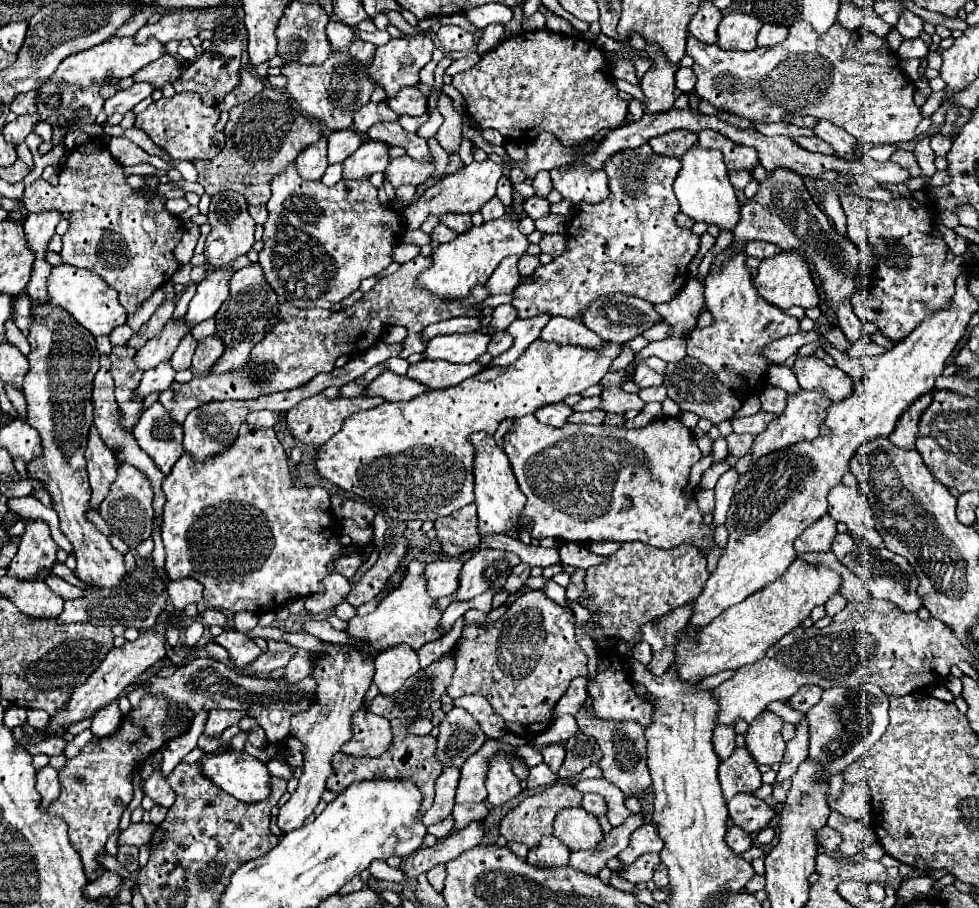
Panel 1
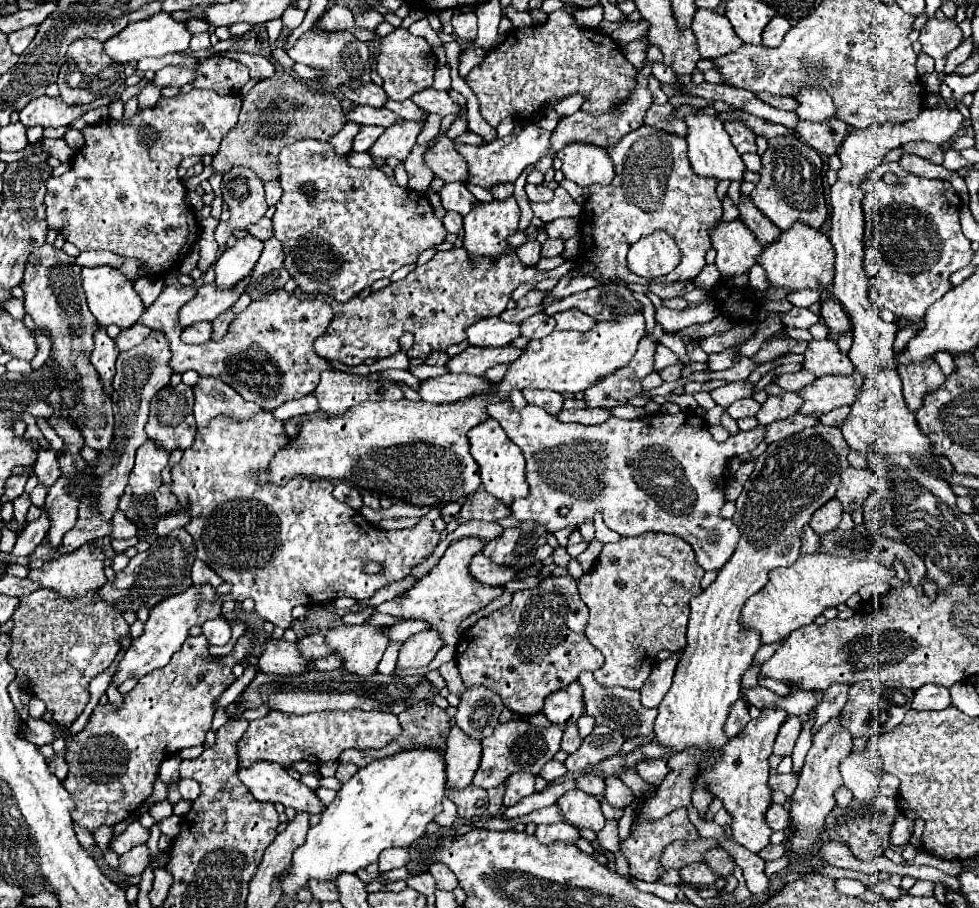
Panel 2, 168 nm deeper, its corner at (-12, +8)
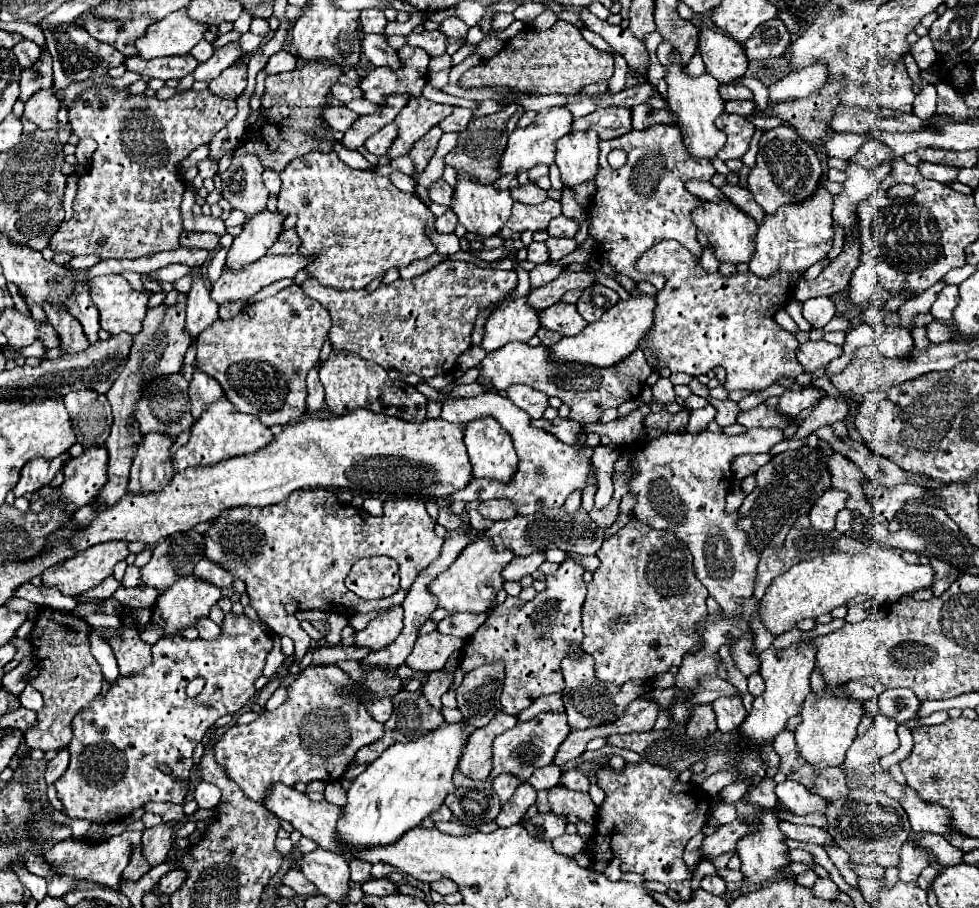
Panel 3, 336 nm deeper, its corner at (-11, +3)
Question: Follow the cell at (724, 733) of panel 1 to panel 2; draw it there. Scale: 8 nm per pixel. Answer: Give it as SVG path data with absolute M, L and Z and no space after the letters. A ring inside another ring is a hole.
M737 699L737 703L733 703L733 709L725 721L725 735L727 737L735 737L739 731L745 729L747 721L749 721L749 711L747 711L747 703L743 699Z

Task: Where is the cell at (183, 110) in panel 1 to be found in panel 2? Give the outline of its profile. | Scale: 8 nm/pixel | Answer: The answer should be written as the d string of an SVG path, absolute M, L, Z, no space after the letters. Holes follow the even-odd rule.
M191 89L189 93L179 93L177 97L161 97L157 101L155 107L149 109L139 109L137 115L133 117L123 117L121 121L115 123L95 123L95 125L87 125L81 133L85 137L85 145L76 153L71 162L73 171L67 171L59 177L51 177L47 181L47 195L45 195L45 205L47 205L47 225L49 229L55 229L57 233L65 235L65 241L73 243L79 251L89 251L89 249L105 249L111 253L117 253L121 257L133 257L133 259L141 259L151 273L163 273L169 267L177 267L179 261L191 251L191 247L197 241L197 219L193 209L185 203L185 185L183 181L177 177L177 167L181 163L183 157L187 155L215 155L219 149L219 143L223 139L223 135L237 123L237 115L241 111L241 97L237 95L217 95L213 91L205 91L205 89Z

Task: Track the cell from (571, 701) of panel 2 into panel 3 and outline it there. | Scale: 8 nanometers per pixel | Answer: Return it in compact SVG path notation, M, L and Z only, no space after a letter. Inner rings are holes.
M548 694L544 698L536 698L536 702L532 702L532 706L524 712L518 714L518 720L520 722L526 722L526 720L532 720L536 718L538 714L542 712L564 712L564 704L562 704L562 694Z

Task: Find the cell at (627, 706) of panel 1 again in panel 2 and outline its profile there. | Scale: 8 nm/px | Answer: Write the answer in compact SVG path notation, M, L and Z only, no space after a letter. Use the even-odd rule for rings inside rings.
M641 533L637 537L621 537L615 543L603 545L595 569L579 579L579 597L589 607L589 621L585 627L585 635L591 641L591 645L599 649L605 657L603 667L593 673L597 683L607 687L619 685L619 687L641 689L641 685L645 683L645 679L653 669L659 651L668 650L674 653L685 647L689 599L703 591L701 589L703 573L705 571L697 565L691 545L675 535Z

